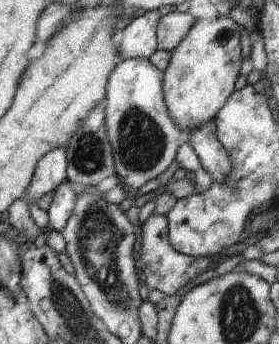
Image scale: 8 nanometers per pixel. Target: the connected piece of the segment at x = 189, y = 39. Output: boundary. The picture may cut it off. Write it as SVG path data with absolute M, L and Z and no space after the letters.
M219 17L211 22L198 19L190 28L186 37L171 51L171 60L163 71L163 98L171 120L183 131L204 128L204 124L215 119L226 100L234 92L234 83L238 79L240 66L243 61L240 47L240 32L243 26L232 18Z

